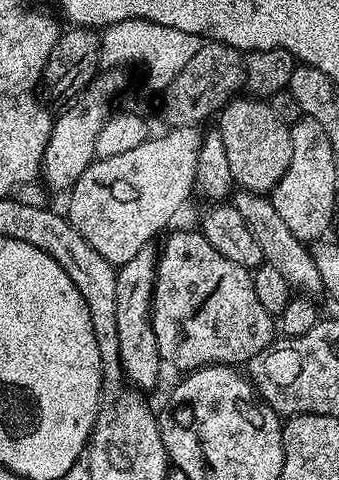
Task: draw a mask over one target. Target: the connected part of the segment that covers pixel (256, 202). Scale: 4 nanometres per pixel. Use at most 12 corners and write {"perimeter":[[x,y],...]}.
{"perimeter":[[264,194],[230,204],[276,268],[303,295],[323,291],[311,249]]}

